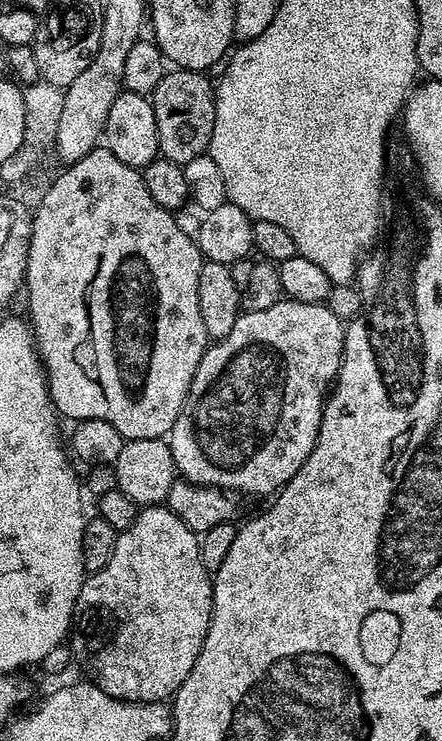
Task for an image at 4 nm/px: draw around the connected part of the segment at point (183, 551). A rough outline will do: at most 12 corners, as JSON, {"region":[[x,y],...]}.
{"region":[[141,507],[78,624],[96,687],[175,697],[212,624],[200,536]]}

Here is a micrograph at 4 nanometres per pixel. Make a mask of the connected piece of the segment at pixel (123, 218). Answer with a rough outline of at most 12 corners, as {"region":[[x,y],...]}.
{"region":[[107,146],[34,210],[61,417],[167,437],[204,257]]}

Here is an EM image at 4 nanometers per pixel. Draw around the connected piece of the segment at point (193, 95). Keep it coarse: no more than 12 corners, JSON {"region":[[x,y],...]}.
{"region":[[168,70],[151,92],[160,156],[208,152],[216,89]]}

